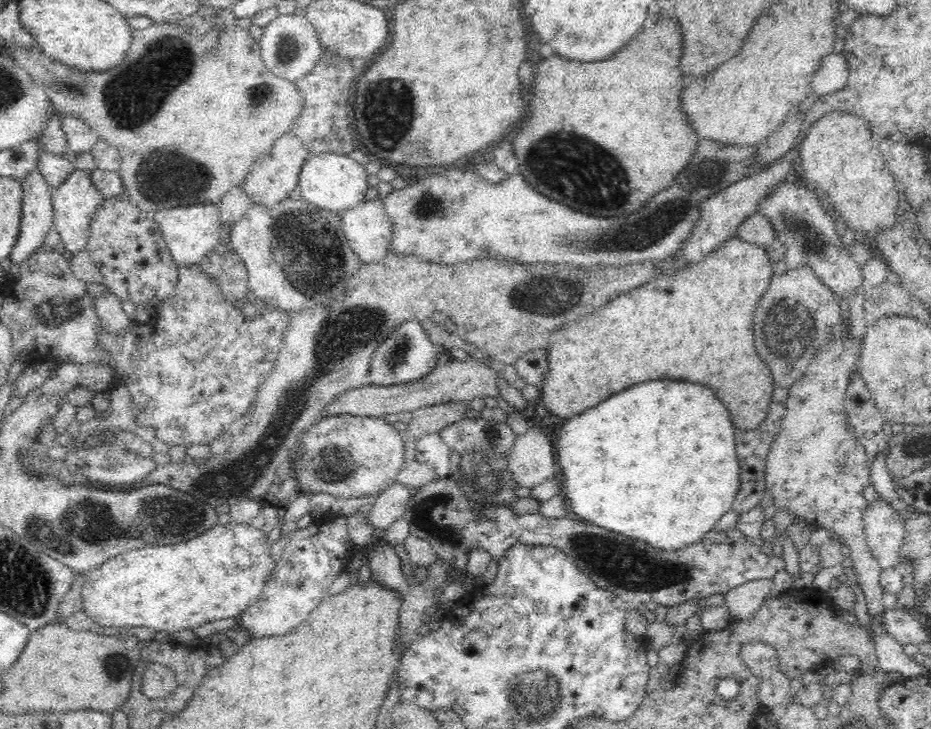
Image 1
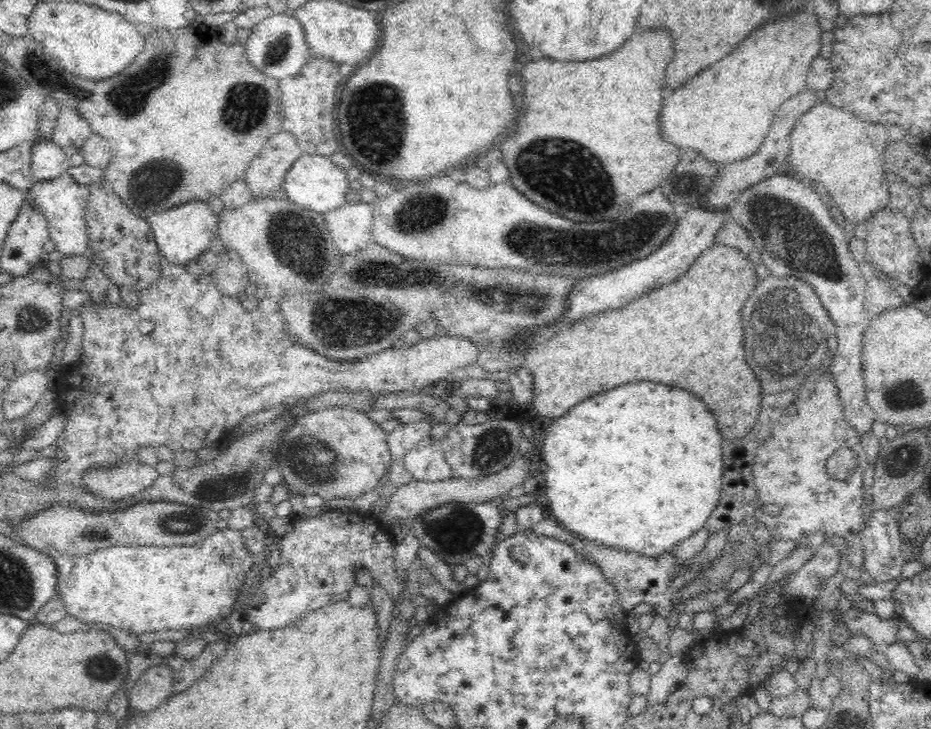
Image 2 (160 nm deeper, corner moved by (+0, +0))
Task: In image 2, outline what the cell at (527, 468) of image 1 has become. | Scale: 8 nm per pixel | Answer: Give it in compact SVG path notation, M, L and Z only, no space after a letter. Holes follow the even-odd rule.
M520 453L514 462L505 468L504 470L498 470L494 474L488 474L488 476L478 476L476 478L457 478L446 479L443 481L419 481L412 479L409 483L403 484L397 488L397 491L391 496L390 501L383 508L383 511L378 516L379 522L386 527L389 524L389 520L392 518L404 518L408 522L414 520L414 518L420 518L422 514L426 514L428 510L434 510L434 508L445 506L447 503L484 503L502 497L503 494L511 492L512 488L520 486L528 476L528 472L533 472L536 475L536 466L534 465L536 460L533 459L533 463L522 459Z

